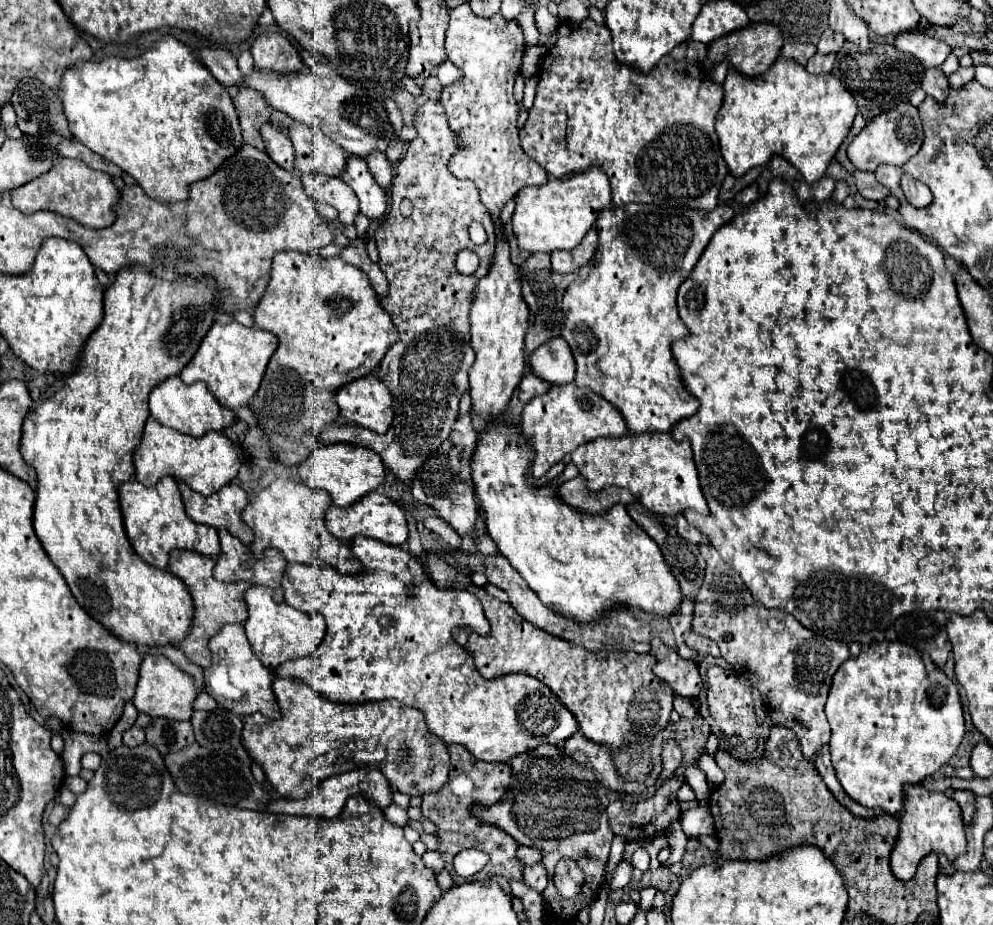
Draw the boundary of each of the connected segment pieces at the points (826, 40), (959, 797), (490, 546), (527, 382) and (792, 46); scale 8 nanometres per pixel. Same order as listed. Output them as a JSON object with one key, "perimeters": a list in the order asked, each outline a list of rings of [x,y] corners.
{"perimeters":[[[[825,29],[821,39],[819,39],[819,45],[817,45],[817,51],[819,53],[837,53],[839,47],[843,45],[843,35],[831,31],[831,29]]],[[[957,789],[957,791],[953,793],[953,799],[959,803],[959,807],[961,807],[961,811],[963,811],[963,821],[965,821],[965,825],[971,823],[973,813],[975,813],[975,799],[977,799],[977,795],[975,795],[973,791],[969,791],[969,789]]],[[[486,533],[481,536],[476,537],[477,541],[477,549],[479,552],[481,552],[483,555],[496,555],[498,553],[497,546],[495,546],[495,543],[490,538],[490,536]]],[[[529,373],[529,375],[525,375],[525,377],[521,379],[521,383],[519,383],[519,399],[521,399],[523,403],[529,403],[533,397],[543,395],[549,387],[551,387],[551,385],[543,383],[543,379],[539,379],[535,373]]],[[[785,43],[783,49],[781,49],[781,55],[783,57],[795,59],[801,65],[805,65],[815,53],[817,51],[815,51],[815,45],[813,43]]]]}

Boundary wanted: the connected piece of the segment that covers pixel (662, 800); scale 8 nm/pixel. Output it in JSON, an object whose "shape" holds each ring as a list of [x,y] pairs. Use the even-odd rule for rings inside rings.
{"shape":[[[681,765],[673,777],[665,779],[659,787],[657,793],[649,799],[641,799],[641,801],[613,801],[607,807],[607,815],[611,821],[611,829],[615,835],[621,835],[625,841],[643,841],[653,837],[655,833],[665,833],[667,827],[671,825],[671,821],[675,821],[681,811],[679,811],[679,801],[677,801],[677,789],[685,783],[683,781],[683,771],[687,767]]]}

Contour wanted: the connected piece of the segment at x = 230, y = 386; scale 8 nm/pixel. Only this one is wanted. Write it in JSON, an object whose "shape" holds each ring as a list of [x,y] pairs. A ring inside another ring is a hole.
{"shape":[[[235,321],[227,325],[215,323],[205,335],[205,339],[201,341],[197,355],[189,361],[189,365],[181,371],[179,377],[187,385],[195,381],[207,383],[209,391],[217,397],[217,401],[223,407],[229,407],[235,411],[237,407],[247,405],[257,393],[265,367],[271,355],[275,353],[275,349],[277,349],[277,337],[269,331],[263,331],[257,327],[243,327]]]}

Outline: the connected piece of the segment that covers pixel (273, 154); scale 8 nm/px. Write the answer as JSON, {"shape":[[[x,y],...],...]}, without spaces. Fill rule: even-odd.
{"shape":[[[269,123],[261,127],[261,137],[265,143],[265,151],[267,155],[283,169],[293,171],[293,163],[295,163],[295,153],[293,153],[293,145],[289,141],[287,135],[283,135],[281,131],[277,131],[275,127],[271,127]]]}

